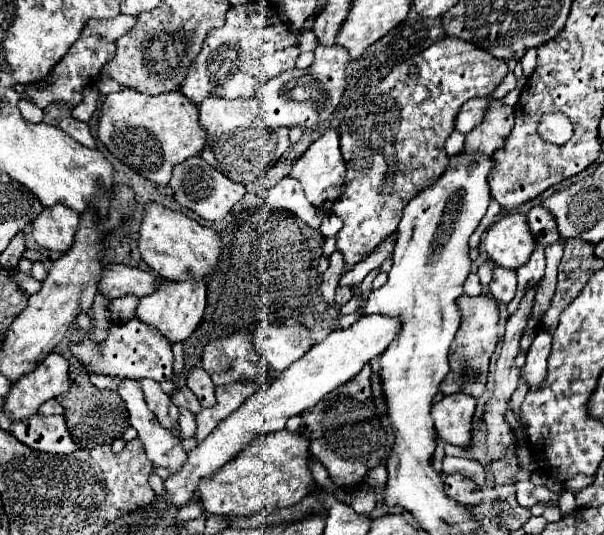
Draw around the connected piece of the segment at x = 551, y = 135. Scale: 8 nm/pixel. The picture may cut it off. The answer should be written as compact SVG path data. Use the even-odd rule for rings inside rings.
M557 112L543 115L537 130L548 143L563 145L572 137L573 124L564 113Z

